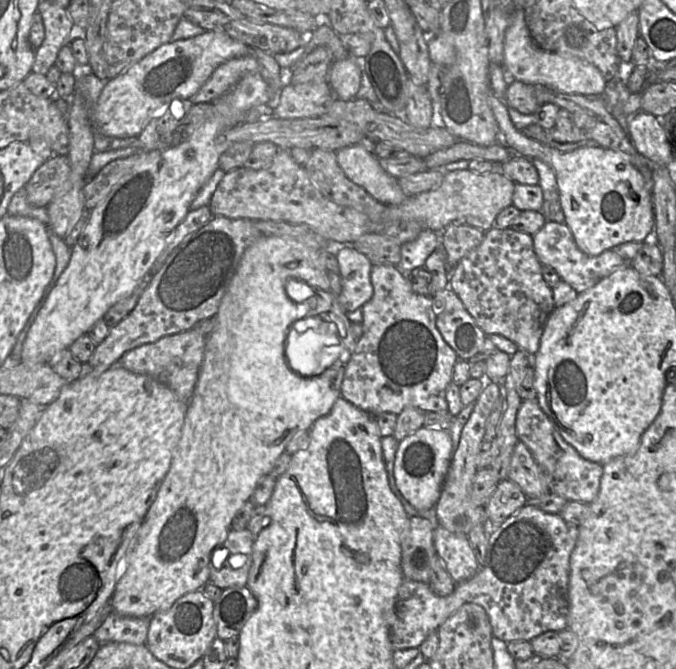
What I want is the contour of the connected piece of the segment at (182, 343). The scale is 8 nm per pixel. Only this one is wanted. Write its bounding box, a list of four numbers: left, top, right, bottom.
[118,329,206,404]

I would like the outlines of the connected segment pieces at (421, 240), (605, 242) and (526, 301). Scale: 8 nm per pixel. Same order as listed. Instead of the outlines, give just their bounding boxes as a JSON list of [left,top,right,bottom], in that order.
[[395,229,439,274],[490,95,654,256],[448,226,555,356]]

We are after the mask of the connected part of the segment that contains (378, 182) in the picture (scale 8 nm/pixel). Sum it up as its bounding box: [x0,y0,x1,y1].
[336,143,407,205]

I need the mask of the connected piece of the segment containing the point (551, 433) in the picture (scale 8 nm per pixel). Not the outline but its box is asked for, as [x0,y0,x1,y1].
[516,399,604,504]

